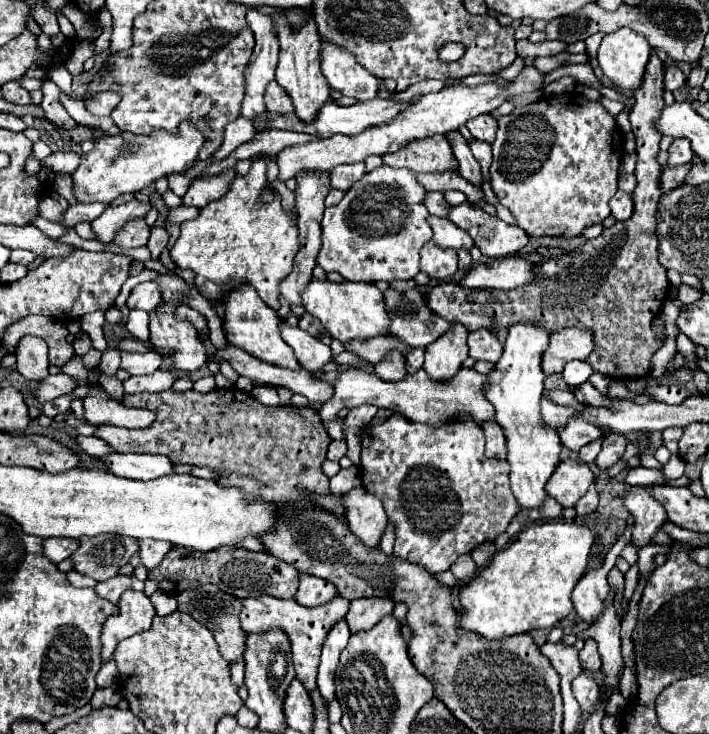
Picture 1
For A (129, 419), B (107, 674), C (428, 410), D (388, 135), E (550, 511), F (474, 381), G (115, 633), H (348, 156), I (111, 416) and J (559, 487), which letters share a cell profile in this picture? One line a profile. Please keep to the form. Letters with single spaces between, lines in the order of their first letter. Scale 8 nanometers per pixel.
A I
B
C F
D H
E
G
J

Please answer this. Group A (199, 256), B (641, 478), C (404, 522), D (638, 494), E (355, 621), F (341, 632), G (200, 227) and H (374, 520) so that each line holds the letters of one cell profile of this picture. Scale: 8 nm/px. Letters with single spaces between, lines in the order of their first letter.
A G
B
C
D
E
F
H

